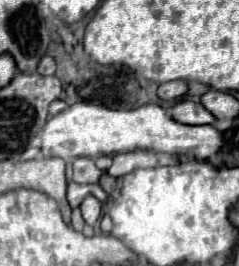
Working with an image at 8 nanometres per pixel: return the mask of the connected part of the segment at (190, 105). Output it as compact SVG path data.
M184 99L184 101L174 103L172 109L170 109L170 115L172 115L176 121L188 123L188 125L214 123L212 113L208 113L202 103L196 103L196 101L190 101L190 99Z

